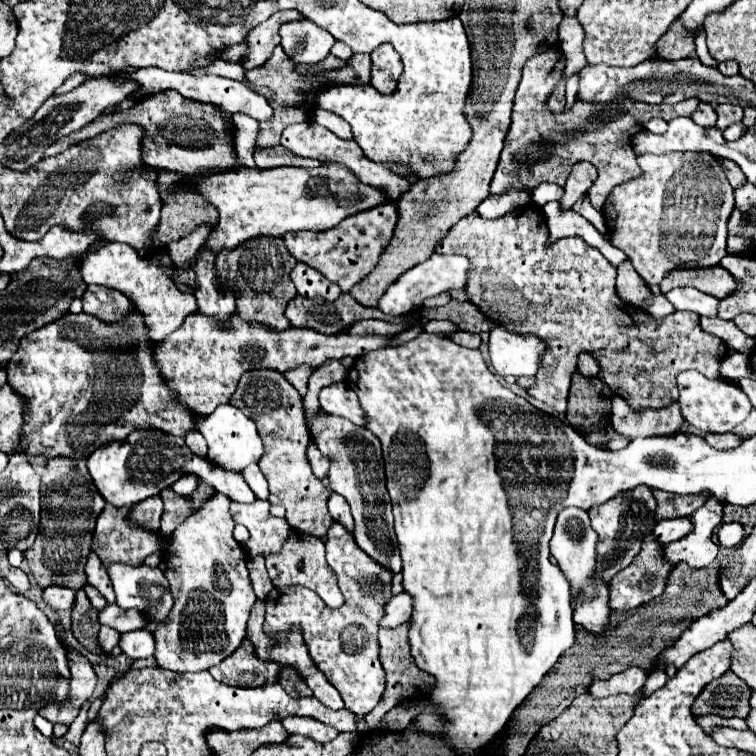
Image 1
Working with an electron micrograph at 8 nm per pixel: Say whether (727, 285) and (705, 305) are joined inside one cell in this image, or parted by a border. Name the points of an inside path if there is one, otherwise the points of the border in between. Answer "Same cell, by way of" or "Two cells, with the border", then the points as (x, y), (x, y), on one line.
Two cells, with the border (666, 295), (667, 292), (675, 288), (693, 287), (705, 294), (715, 296), (720, 301)

